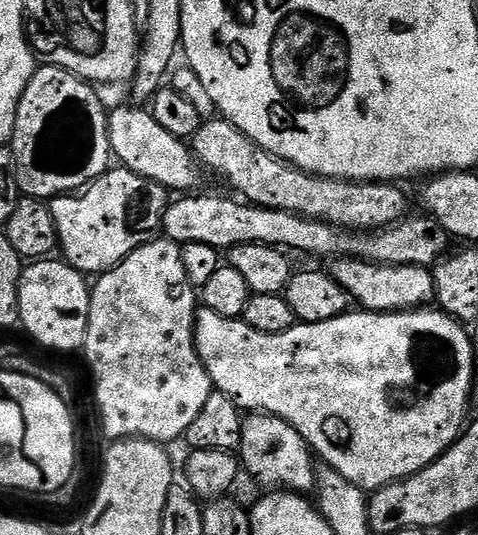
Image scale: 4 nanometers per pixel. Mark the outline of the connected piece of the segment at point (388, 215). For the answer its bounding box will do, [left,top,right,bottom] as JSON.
[192,118,407,232]

